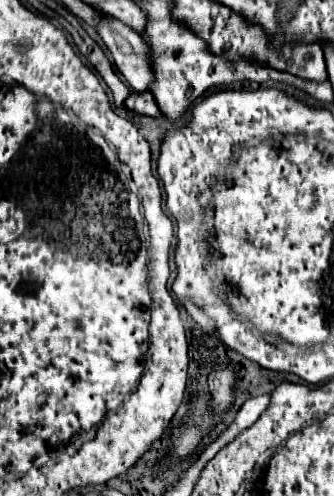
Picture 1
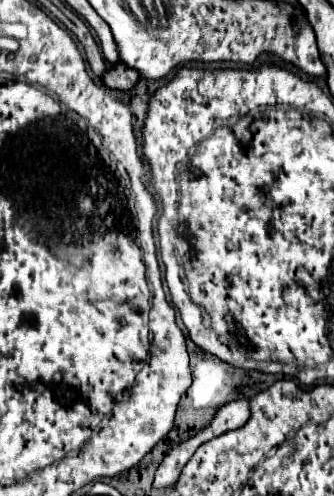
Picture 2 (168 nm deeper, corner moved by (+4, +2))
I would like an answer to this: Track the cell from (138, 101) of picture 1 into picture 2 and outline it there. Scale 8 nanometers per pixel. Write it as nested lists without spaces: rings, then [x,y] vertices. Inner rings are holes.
[[[118,64],[116,68],[108,70],[102,78],[102,82],[112,88],[112,90],[120,90],[120,92],[130,92],[132,88],[136,88],[140,76],[136,70],[130,70],[128,66],[124,64]]]

